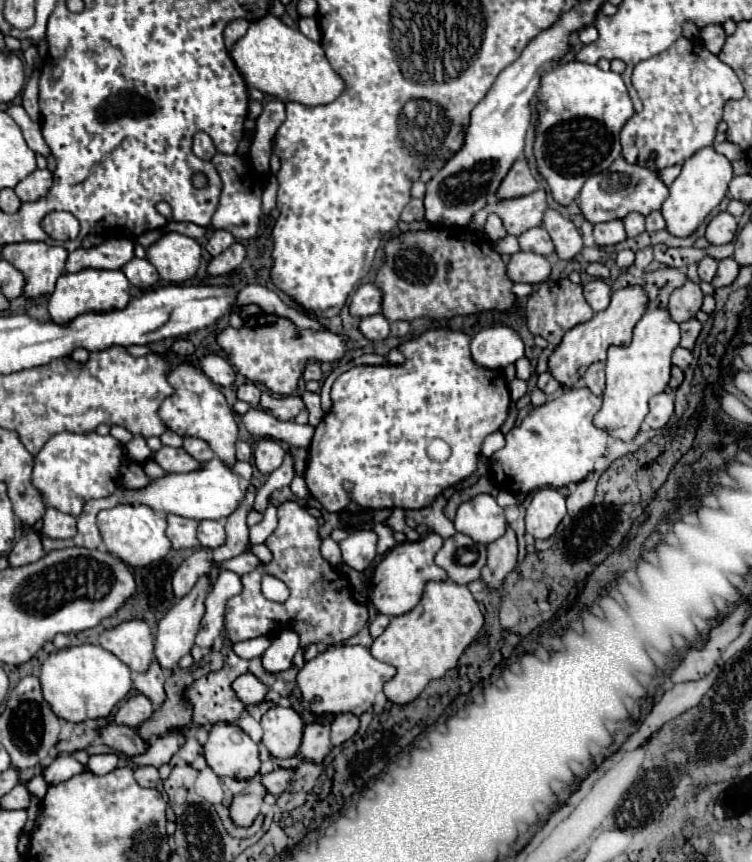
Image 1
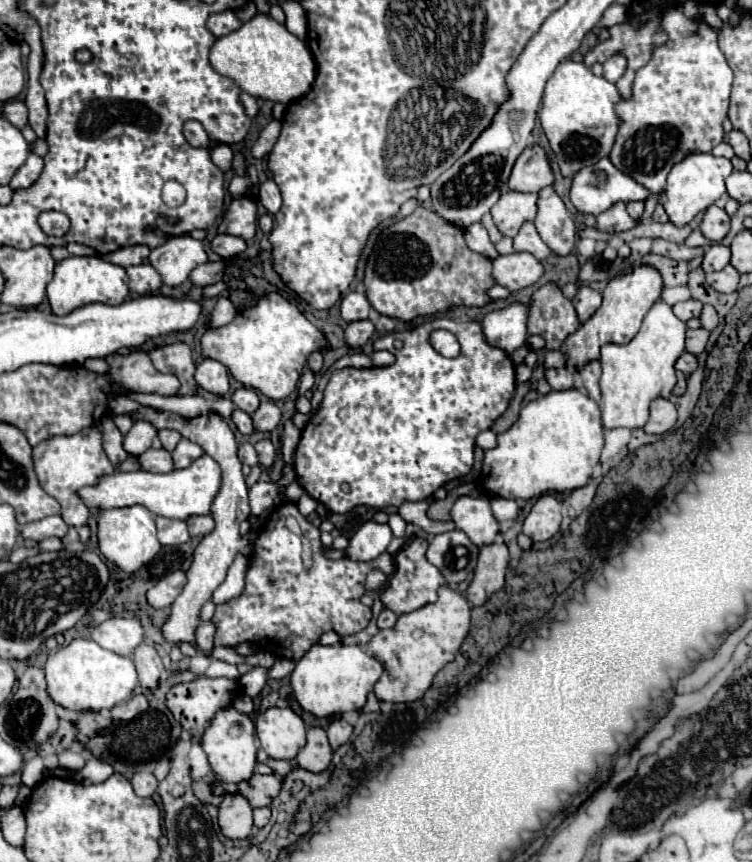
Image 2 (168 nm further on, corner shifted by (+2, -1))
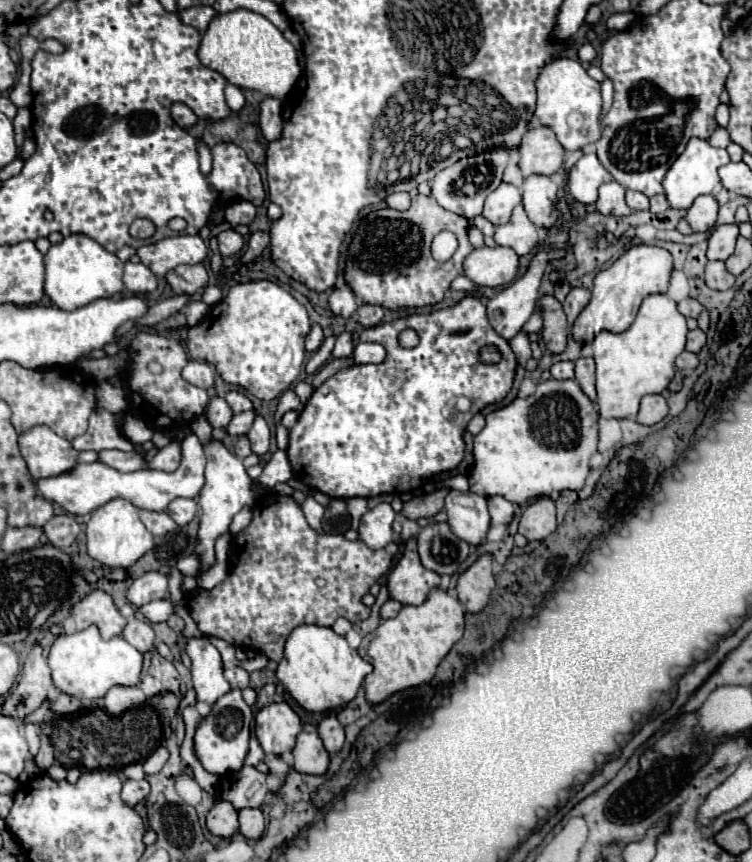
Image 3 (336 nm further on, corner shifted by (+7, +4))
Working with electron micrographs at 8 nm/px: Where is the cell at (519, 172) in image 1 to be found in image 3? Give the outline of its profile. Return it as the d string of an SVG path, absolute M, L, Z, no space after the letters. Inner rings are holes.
M546 126L528 130L522 138L522 144L518 146L518 154L518 166L524 176L552 176L560 170L564 160L564 148L554 138L554 132Z

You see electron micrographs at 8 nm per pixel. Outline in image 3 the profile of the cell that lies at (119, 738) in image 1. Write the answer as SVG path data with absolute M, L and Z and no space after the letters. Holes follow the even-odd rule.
M60 694L56 702L52 702L52 710L60 716L70 716L78 710L82 710L82 702L78 698L72 698L72 696L66 696L66 694Z

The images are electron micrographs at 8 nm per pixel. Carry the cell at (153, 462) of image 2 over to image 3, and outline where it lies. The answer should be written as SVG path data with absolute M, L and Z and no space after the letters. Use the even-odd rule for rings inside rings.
M134 446L132 452L120 452L120 450L102 450L100 452L100 462L122 470L122 472L134 472L134 470L142 470L146 468L146 460L140 452L138 446Z

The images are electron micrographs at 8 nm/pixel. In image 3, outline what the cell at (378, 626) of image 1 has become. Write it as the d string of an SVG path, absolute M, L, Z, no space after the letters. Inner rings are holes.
M386 600L384 606L380 608L380 616L382 616L382 618L394 618L394 616L400 612L400 608L402 608L400 602L396 602L396 600Z

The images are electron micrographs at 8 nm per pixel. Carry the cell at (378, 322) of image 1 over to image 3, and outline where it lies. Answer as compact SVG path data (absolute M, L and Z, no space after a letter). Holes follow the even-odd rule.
M344 330L344 332L336 338L336 346L334 346L334 350L332 350L332 356L344 358L344 356L350 356L352 350L354 350L352 332L350 332L350 330Z

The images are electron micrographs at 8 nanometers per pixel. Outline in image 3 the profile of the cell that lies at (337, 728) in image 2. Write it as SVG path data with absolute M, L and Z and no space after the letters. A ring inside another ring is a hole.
M326 716L318 724L318 734L320 734L328 754L338 752L342 748L342 744L344 744L344 726L338 722L336 716Z

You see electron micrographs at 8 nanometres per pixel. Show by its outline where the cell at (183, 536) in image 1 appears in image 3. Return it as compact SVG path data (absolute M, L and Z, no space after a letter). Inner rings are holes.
M140 510L140 518L144 526L154 534L154 536L164 536L172 530L178 528L178 524L172 520L168 512L150 512L150 510Z

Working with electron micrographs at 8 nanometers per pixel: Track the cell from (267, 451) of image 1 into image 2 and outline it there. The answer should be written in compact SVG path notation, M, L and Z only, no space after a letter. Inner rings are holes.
M261 439L255 443L257 455L259 455L259 465L263 467L271 467L275 461L275 447L271 443L271 439Z

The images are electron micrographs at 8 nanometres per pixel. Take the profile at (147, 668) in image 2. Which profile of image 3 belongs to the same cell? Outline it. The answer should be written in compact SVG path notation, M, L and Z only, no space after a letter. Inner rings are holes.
M128 618L128 624L126 624L126 630L122 632L122 636L128 644L132 644L142 654L152 652L152 648L154 648L154 630L148 622Z

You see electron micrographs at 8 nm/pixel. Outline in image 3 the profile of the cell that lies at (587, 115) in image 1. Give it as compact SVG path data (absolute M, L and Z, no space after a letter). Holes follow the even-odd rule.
M558 58L546 64L536 80L536 90L538 90L538 102L534 114L542 126L548 126L556 134L556 140L562 144L564 150L568 152L582 150L600 140L602 136L600 82L590 78L578 60Z

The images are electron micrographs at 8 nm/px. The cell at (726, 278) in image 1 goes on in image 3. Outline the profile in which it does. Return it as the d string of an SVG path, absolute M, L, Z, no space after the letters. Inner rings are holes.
M708 262L704 280L712 290L728 290L728 288L734 286L736 276L728 272L724 262Z

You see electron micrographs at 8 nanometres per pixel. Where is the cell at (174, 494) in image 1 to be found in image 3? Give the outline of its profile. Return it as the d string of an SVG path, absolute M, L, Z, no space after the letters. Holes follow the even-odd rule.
M186 434L182 440L182 462L174 472L160 472L160 470L138 470L138 472L118 472L102 462L92 464L78 464L70 474L60 474L58 478L44 478L38 484L38 492L48 498L50 502L60 504L70 514L90 514L98 506L114 500L124 498L130 500L134 506L142 510L164 512L174 498L196 498L204 486L204 466L206 456L202 444L196 434Z

